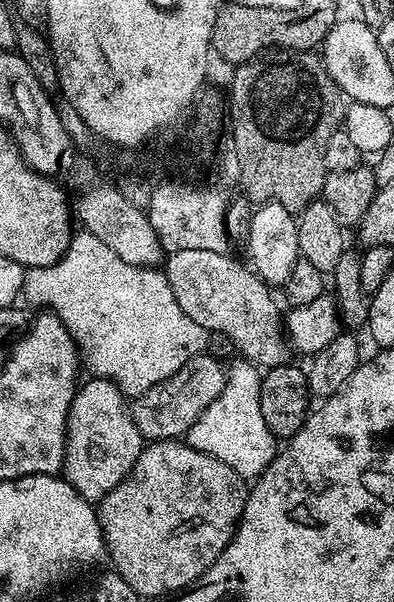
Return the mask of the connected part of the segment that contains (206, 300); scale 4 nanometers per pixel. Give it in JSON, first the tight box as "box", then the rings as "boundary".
{"box":[164,250,290,369],"boundary":[[[183,250],[169,254],[164,272],[182,311],[205,331],[225,333],[237,352],[262,369],[283,366],[290,349],[284,334],[284,317],[276,307],[271,290],[256,273],[228,253]]]}

